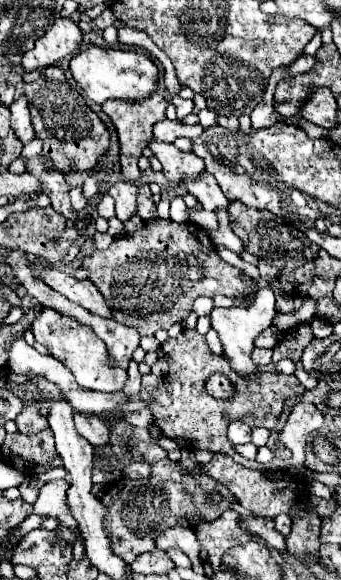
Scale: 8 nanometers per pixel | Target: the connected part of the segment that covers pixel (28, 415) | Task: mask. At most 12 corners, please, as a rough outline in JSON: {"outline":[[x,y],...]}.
{"outline":[[30,400],[16,416],[22,434],[36,434],[48,428],[40,414],[42,400]]}

